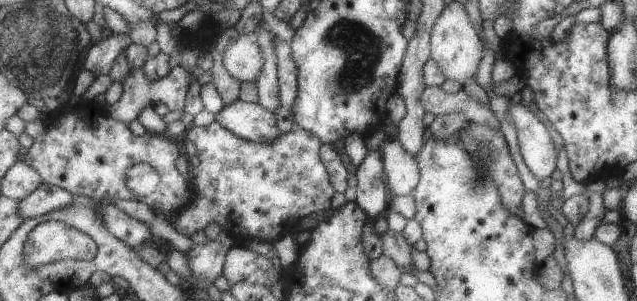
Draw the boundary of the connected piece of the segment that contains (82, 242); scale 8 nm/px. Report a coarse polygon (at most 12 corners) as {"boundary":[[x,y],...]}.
{"boundary":[[44,222],[25,243],[25,264],[91,261],[96,240]]}

